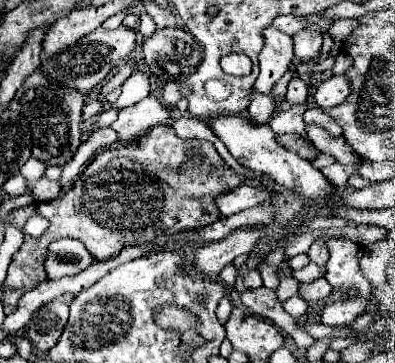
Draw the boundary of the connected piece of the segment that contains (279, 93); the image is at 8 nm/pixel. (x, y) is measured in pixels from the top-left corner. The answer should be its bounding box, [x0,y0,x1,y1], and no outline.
[271,70,293,100]

